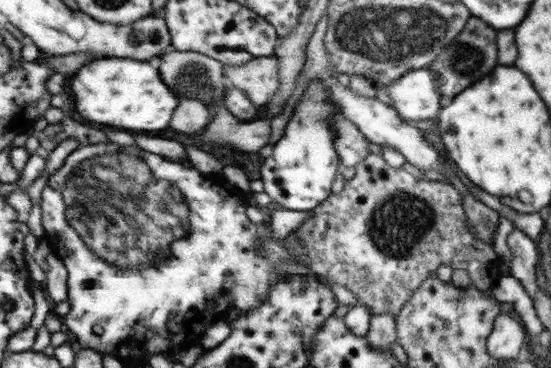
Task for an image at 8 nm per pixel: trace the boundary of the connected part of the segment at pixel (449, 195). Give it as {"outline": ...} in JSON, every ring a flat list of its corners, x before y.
{"outline":[[370,152,355,167,355,175,346,181,343,190,329,196,312,210,312,215,303,221,297,232,304,244,298,244,295,235,285,238,285,246,292,252,292,256,304,260,310,272,324,278,326,282,335,282,351,290,359,299,359,304,368,307,373,315,400,314,413,298,414,291,441,264,453,269,465,269,471,278,470,286,490,290,501,277,502,261,491,244,472,235,459,191,452,184,416,179,403,169,387,165,383,159]]}

